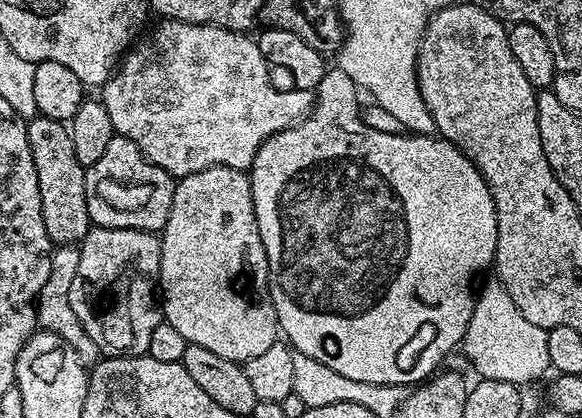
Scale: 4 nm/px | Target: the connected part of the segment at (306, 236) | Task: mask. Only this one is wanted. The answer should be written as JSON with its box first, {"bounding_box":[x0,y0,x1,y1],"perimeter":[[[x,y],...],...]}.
{"bounding_box":[249,69,497,387],"perimeter":[[[328,69],[323,75],[323,82],[313,92],[313,102],[310,111],[291,127],[278,131],[276,135],[270,135],[263,142],[261,149],[253,157],[249,174],[251,177],[251,192],[253,193],[253,213],[257,221],[257,229],[261,233],[261,241],[265,245],[265,257],[267,258],[267,285],[269,288],[269,301],[275,307],[275,315],[279,318],[279,330],[285,336],[286,342],[295,351],[305,353],[305,357],[313,357],[313,361],[321,361],[321,365],[329,365],[329,369],[336,371],[341,377],[349,377],[349,381],[369,381],[369,385],[397,385],[407,387],[408,385],[419,385],[431,379],[440,370],[439,362],[446,360],[462,344],[465,337],[465,329],[469,325],[469,317],[473,317],[475,308],[476,292],[471,291],[471,282],[482,273],[483,270],[492,266],[497,249],[497,209],[493,205],[493,197],[489,193],[489,185],[481,177],[481,173],[472,165],[471,159],[460,153],[456,147],[442,137],[435,135],[416,135],[414,133],[379,133],[371,129],[365,122],[359,120],[357,102],[357,88],[352,79],[347,79],[345,73],[338,69]]]}

